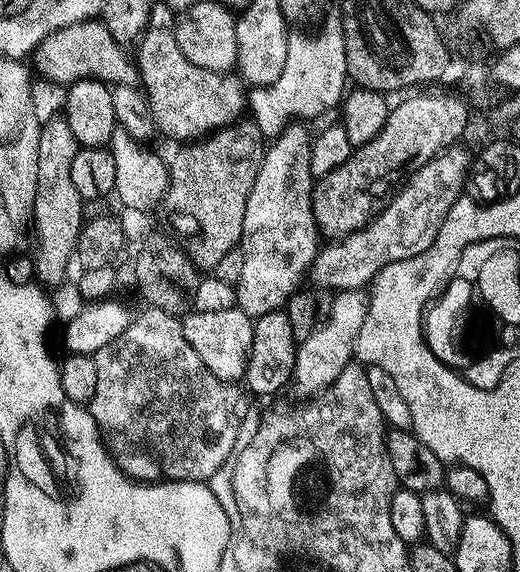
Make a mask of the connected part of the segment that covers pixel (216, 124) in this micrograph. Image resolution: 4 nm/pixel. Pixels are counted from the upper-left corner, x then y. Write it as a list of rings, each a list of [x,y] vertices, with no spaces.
[[[153,3],[148,26],[138,41],[140,53],[135,53],[134,60],[142,77],[143,89],[152,105],[157,129],[180,140],[176,142],[195,142],[236,123],[245,115],[246,88],[239,79],[231,80],[231,75],[194,66],[176,41],[177,25],[177,13],[167,3]]]

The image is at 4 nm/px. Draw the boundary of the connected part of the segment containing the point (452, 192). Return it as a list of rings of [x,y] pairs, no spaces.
[[[460,146],[445,148],[436,159],[426,162],[426,166],[419,168],[404,183],[368,227],[333,239],[317,251],[310,269],[310,280],[312,276],[316,283],[313,285],[336,294],[364,290],[386,266],[425,252],[438,238],[438,230],[446,214],[450,214],[450,206],[465,195],[469,167],[470,156]]]

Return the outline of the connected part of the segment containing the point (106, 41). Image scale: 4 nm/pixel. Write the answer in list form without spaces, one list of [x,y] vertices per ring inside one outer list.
[[[89,18],[79,24],[59,28],[41,42],[34,53],[34,60],[52,80],[61,86],[77,84],[80,80],[103,80],[109,86],[130,84],[130,78],[122,70],[120,62],[114,58],[114,34],[99,19]]]

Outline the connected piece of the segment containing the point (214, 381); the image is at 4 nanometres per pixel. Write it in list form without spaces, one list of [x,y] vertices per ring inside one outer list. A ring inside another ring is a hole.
[[[159,310],[151,311],[151,313],[152,314],[146,320],[140,321],[139,319],[136,323],[133,323],[132,327],[129,328],[127,332],[124,332],[113,344],[106,345],[102,351],[96,353],[98,390],[92,399],[90,411],[92,417],[96,420],[97,424],[100,425],[101,429],[103,429],[107,435],[108,432],[112,435],[110,448],[116,457],[116,464],[119,465],[122,471],[128,473],[133,480],[141,482],[192,480],[195,484],[202,484],[211,481],[211,476],[218,475],[224,467],[227,469],[230,461],[239,453],[242,447],[242,441],[253,435],[254,424],[251,424],[251,402],[253,403],[253,401],[250,399],[249,393],[245,391],[239,383],[218,378],[206,366],[206,362],[202,362],[202,358],[198,356],[198,350],[194,350],[194,346],[190,346],[190,342],[186,340],[184,325],[179,315],[171,312],[161,312]]]

